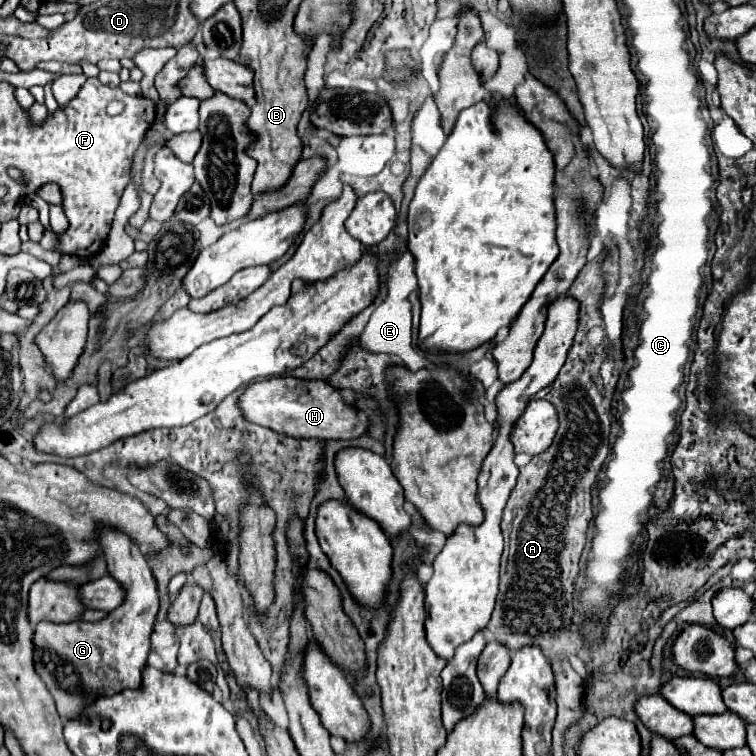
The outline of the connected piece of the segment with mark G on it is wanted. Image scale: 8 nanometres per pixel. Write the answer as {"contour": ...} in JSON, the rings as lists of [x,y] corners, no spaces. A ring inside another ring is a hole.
{"contour":[[[103,528],[97,534],[107,570],[115,580],[121,580],[127,600],[99,622],[79,620],[55,624],[43,620],[33,632],[33,648],[39,652],[33,654],[35,672],[53,694],[61,718],[75,718],[75,714],[89,704],[85,702],[89,700],[89,694],[91,700],[95,700],[101,690],[105,690],[105,694],[115,694],[123,688],[137,688],[141,684],[141,670],[149,654],[149,636],[159,610],[157,584],[139,544],[115,528]],[[97,670],[103,670],[105,678],[99,678]]]}

